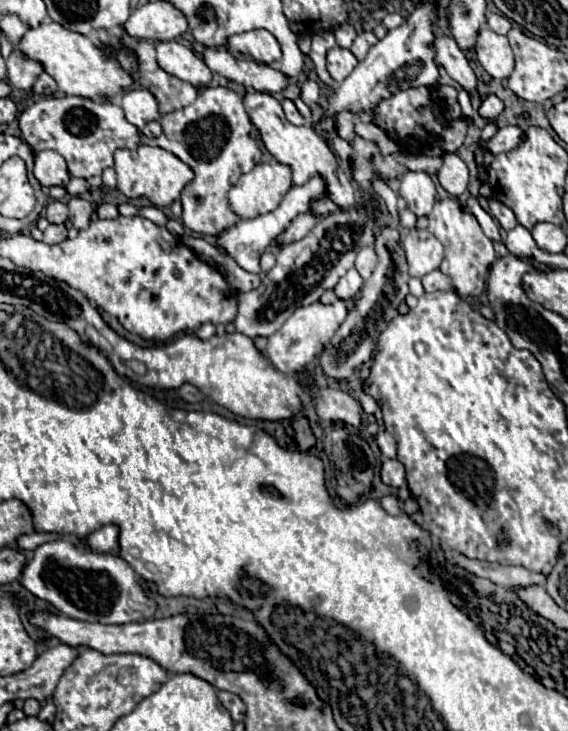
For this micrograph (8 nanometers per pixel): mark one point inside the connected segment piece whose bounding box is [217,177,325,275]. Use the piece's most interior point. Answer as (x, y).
(247, 240)

